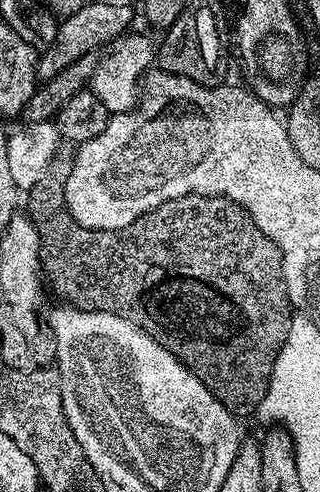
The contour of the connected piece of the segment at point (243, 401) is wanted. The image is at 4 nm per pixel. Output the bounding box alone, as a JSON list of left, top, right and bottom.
[26,147,294,417]

